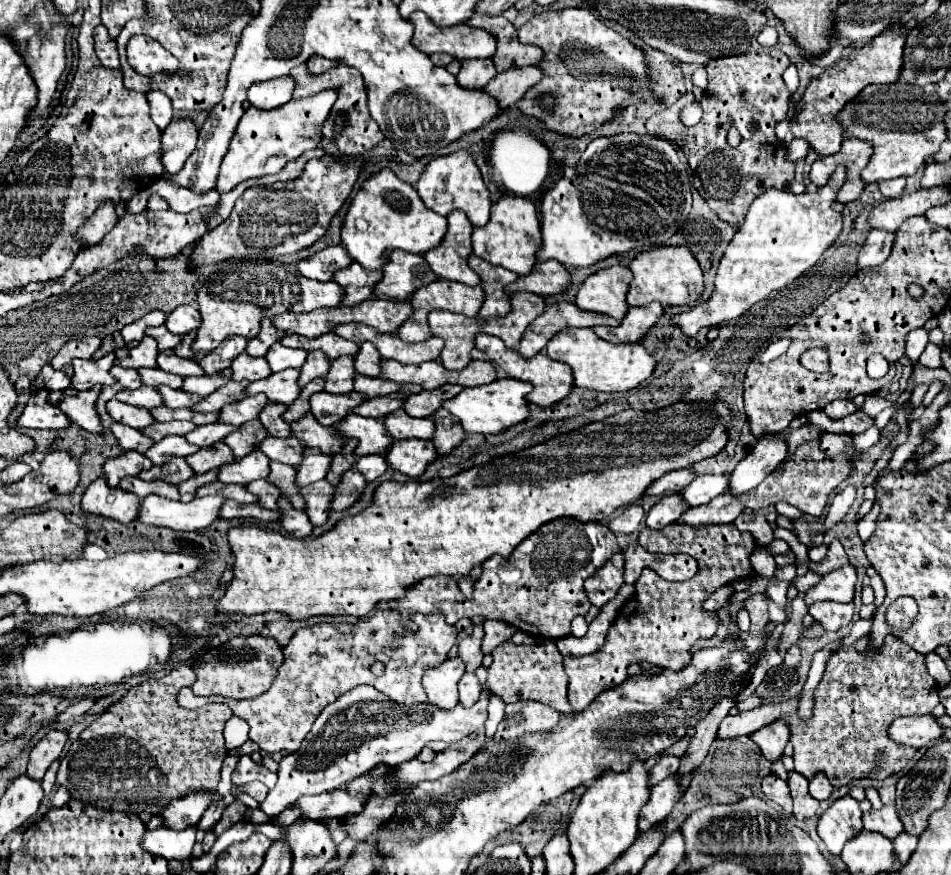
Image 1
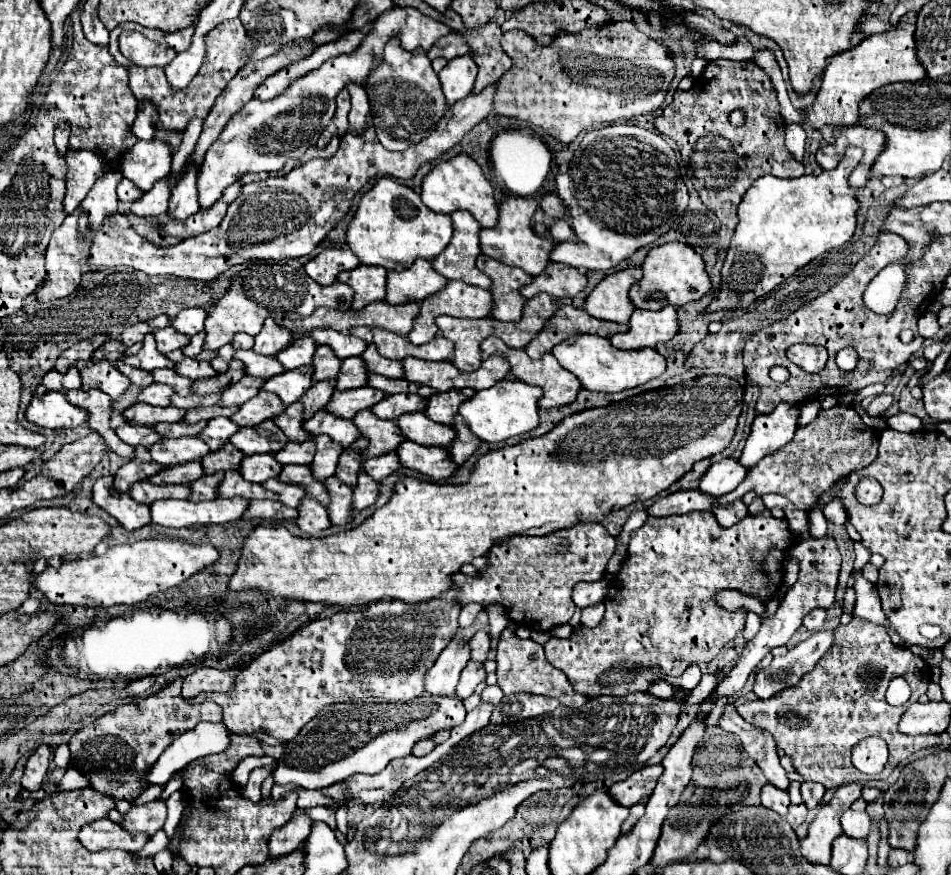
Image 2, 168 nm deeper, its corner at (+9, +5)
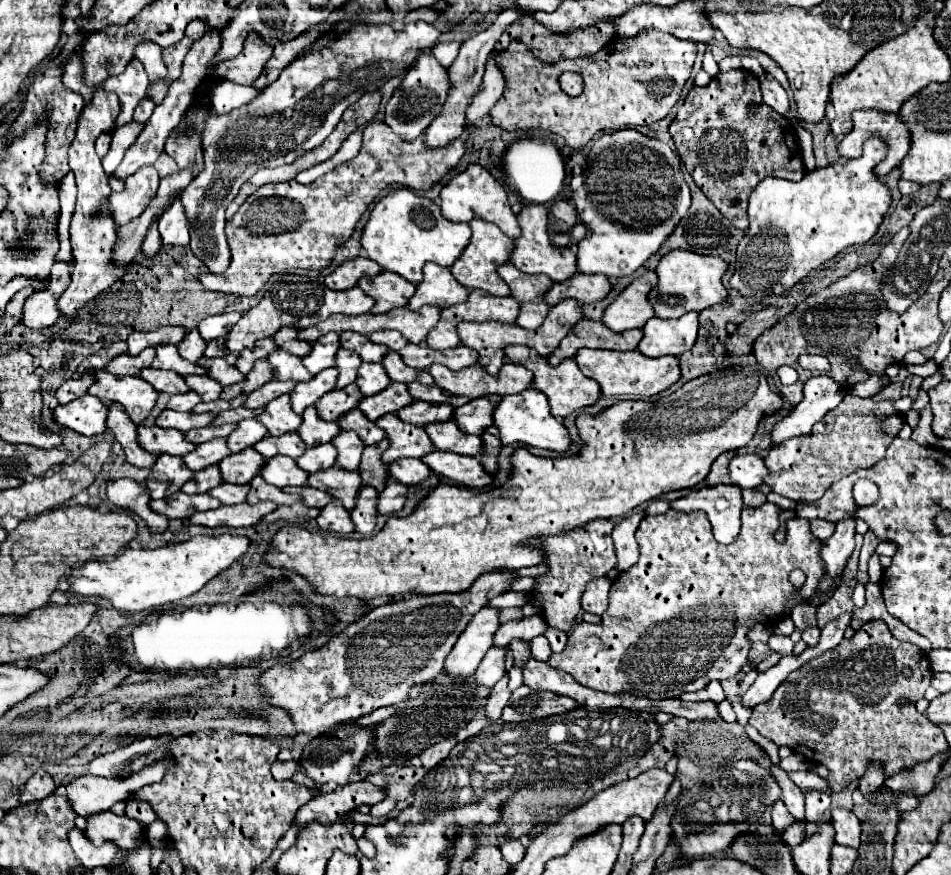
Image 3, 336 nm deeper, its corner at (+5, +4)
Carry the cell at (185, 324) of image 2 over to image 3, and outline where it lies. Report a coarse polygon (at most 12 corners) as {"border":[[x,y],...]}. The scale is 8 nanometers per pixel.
{"border":[[240,311],[206,317],[198,331],[206,341],[226,337]]}

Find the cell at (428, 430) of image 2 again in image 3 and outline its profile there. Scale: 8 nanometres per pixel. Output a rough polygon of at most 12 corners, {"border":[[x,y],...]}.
{"border":[[452,423],[424,427],[440,451],[478,457],[480,437]]}

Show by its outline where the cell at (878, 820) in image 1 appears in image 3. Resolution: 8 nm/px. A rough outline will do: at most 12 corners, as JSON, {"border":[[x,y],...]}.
{"border":[[832,809],[834,841],[860,847],[860,819],[848,809]]}

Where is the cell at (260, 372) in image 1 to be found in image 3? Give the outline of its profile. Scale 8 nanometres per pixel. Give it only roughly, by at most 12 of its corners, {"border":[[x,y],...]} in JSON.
{"border":[[288,351],[268,359],[278,381],[310,381],[314,375]]}

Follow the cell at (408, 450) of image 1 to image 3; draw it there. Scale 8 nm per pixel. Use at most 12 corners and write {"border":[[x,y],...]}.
{"border":[[448,451],[424,455],[436,475],[480,489],[494,477],[472,457]]}

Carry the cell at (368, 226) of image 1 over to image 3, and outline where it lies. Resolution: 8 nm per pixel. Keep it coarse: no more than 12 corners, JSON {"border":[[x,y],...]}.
{"border":[[396,189],[376,203],[364,255],[418,285],[432,261],[452,267],[466,223]]}

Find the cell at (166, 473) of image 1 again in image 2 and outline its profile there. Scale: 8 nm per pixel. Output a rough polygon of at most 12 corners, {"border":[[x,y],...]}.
{"border":[[200,460],[164,466],[152,484],[190,484],[200,478]]}

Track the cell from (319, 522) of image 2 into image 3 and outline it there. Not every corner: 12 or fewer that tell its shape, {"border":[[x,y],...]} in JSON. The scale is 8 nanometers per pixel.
{"border":[[328,503],[316,519],[322,531],[348,535],[354,531],[342,503]]}

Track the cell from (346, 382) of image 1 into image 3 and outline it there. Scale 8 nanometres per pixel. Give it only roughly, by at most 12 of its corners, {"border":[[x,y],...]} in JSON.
{"border":[[362,363],[356,383],[364,395],[392,381],[380,363]]}

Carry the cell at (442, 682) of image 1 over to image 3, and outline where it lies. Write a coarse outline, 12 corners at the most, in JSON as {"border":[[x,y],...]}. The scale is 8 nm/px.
{"border":[[500,609],[478,611],[444,663],[456,677],[474,675],[500,627]]}

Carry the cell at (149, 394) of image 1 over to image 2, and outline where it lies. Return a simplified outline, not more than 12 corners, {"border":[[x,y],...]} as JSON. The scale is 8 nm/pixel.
{"border":[[152,384],[140,390],[138,402],[168,406],[174,390],[164,384]]}

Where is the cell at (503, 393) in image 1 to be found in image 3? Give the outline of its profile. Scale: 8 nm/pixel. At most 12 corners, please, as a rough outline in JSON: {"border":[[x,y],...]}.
{"border":[[528,387],[494,411],[504,445],[566,453],[572,439]]}

